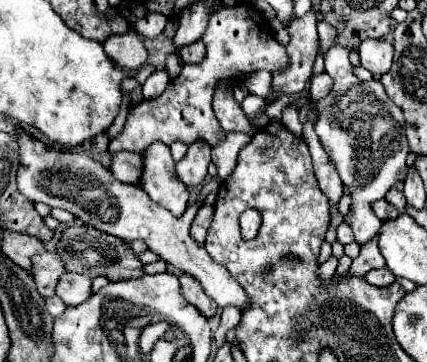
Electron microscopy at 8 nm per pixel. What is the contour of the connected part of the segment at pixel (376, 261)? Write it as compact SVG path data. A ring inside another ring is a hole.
M377 237L373 239L373 243L367 243L367 247L361 247L361 253L359 253L357 259L353 259L353 265L347 271L347 275L365 277L365 273L371 271L371 269L375 269L375 267L377 269L385 267L385 259L381 257L379 247L377 247Z

